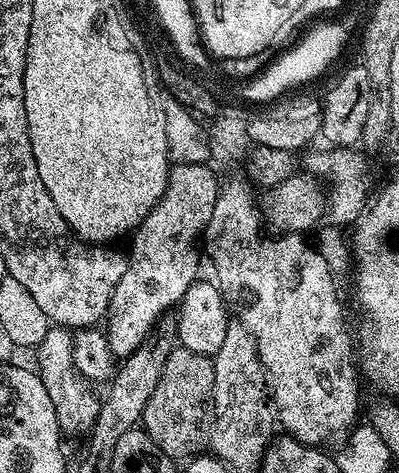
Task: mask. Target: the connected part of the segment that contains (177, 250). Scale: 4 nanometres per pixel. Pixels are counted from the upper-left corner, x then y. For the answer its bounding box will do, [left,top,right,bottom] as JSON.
[105,173,213,359]

